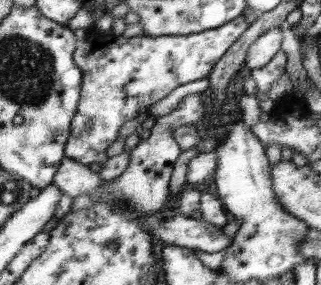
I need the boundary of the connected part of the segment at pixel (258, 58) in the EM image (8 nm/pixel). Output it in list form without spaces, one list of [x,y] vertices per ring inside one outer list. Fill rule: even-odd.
[[[280,26],[270,27],[250,45],[245,58],[246,68],[257,69],[268,64],[281,49],[283,38]]]

